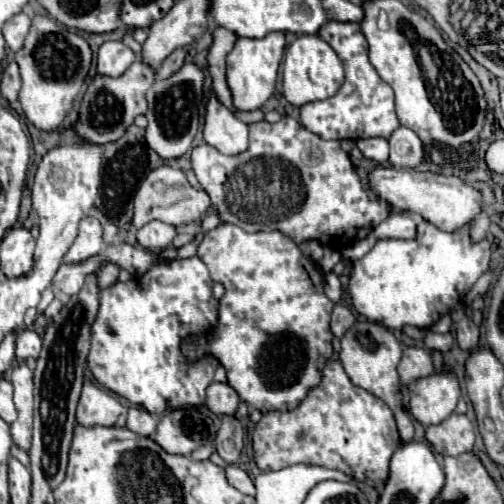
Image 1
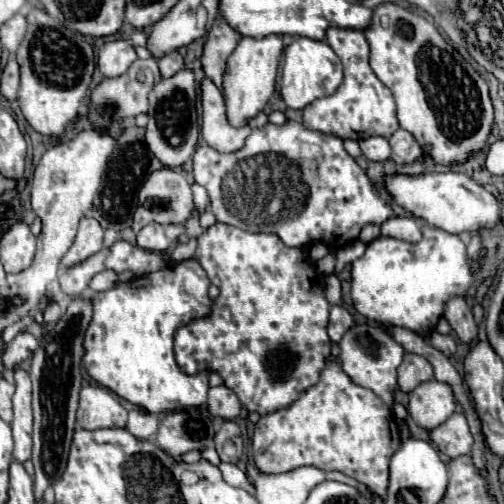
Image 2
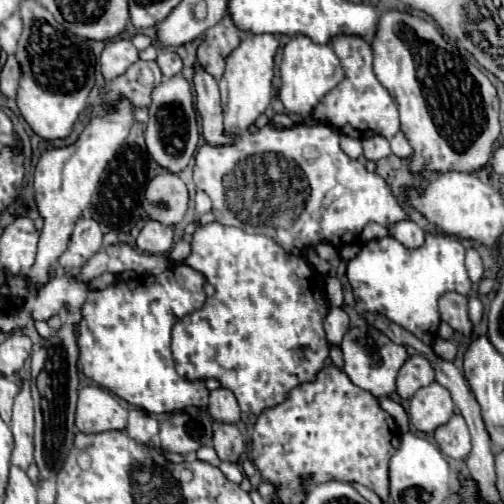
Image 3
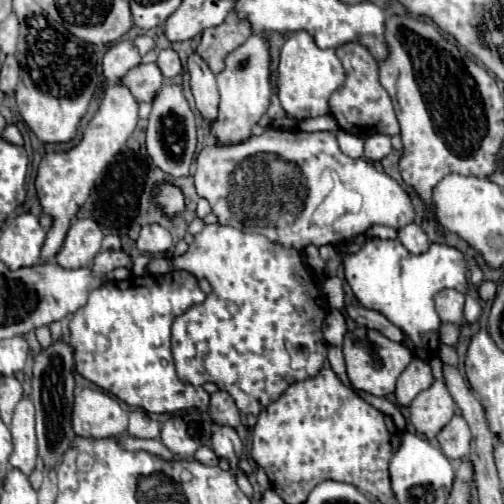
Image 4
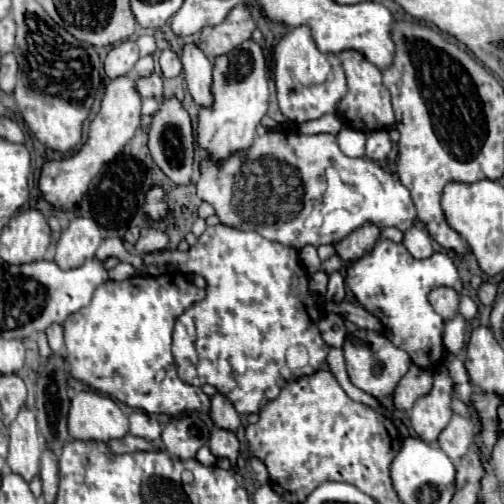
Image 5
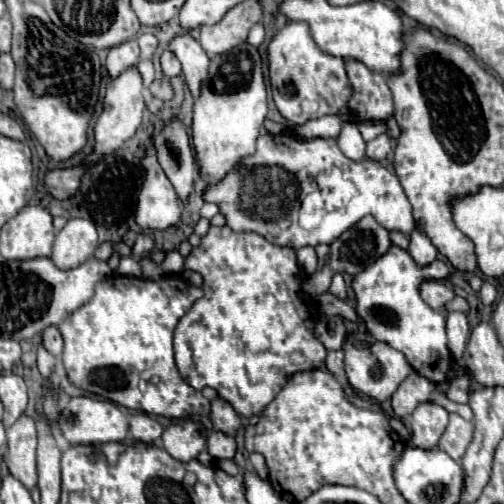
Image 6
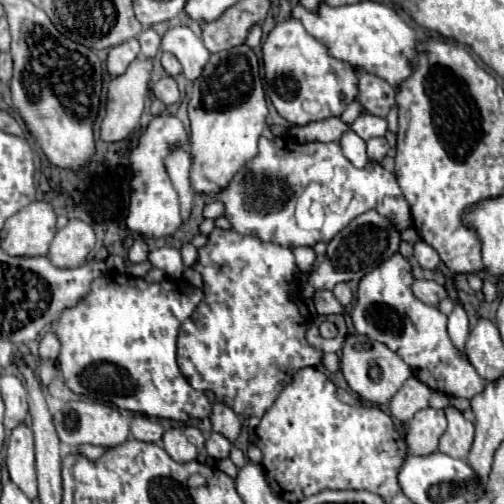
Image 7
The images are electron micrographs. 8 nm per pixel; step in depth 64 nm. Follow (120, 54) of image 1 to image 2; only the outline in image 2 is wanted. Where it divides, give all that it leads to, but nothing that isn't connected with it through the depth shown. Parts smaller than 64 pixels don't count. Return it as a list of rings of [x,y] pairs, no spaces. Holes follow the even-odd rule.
[[[112,40],[100,48],[98,68],[106,78],[116,78],[124,74],[136,58],[136,50],[128,40]]]

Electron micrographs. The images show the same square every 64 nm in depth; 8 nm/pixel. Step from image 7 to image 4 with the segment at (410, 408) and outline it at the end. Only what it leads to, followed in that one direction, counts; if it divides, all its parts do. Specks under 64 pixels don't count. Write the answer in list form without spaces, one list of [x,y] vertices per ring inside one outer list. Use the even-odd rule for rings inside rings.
[[[412,358],[412,362],[408,364],[408,368],[400,374],[398,384],[396,384],[396,400],[400,406],[408,406],[422,390],[426,390],[432,384],[432,370],[430,364],[420,360],[420,358]]]

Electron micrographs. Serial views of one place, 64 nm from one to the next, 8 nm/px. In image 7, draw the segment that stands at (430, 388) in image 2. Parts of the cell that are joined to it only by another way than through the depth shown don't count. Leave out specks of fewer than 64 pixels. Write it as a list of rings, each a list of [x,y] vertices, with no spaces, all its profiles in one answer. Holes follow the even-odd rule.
[[[424,408],[416,412],[406,430],[408,454],[412,456],[428,456],[438,450],[438,440],[446,430],[444,410]]]

